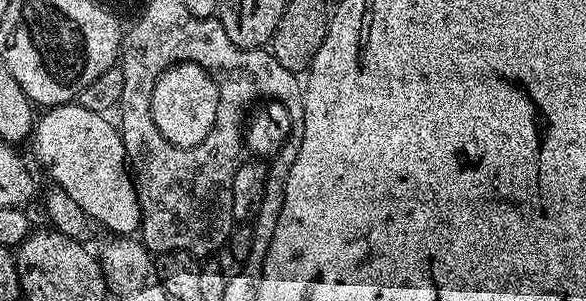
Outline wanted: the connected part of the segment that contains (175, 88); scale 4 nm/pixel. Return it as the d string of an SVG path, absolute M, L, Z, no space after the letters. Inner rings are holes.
M193 62L166 68L157 78L151 94L151 115L158 130L177 147L193 147L217 124L218 89L206 69Z

